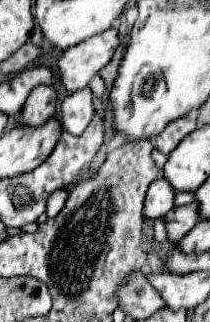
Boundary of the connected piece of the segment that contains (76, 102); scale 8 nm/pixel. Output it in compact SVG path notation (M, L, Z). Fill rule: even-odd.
M86 87L82 91L76 91L74 95L68 95L62 101L62 111L58 115L58 121L62 131L70 135L82 135L92 117L94 117L92 91Z

